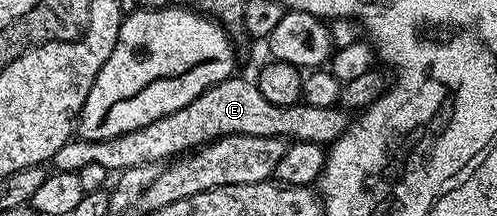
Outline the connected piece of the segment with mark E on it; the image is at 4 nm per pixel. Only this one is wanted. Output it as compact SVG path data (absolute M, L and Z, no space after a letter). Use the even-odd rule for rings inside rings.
M230 77L207 89L195 101L159 121L151 121L143 129L123 133L103 141L91 141L74 137L55 153L52 166L58 171L80 171L87 165L103 165L110 173L120 173L132 167L147 167L164 164L184 153L200 149L223 135L250 135L251 137L279 137L286 141L302 143L311 141L322 145L332 145L351 122L350 112L340 106L319 109L303 101L290 107L271 105L263 93L259 93L256 82Z

